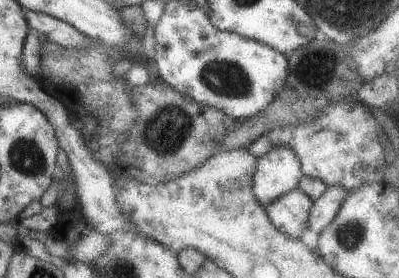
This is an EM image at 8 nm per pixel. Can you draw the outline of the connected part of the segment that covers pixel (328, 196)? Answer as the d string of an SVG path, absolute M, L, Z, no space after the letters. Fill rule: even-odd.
M338 184L326 186L326 189L316 199L313 199L305 229L312 230L317 234L324 229L338 213L342 201L349 191Z

